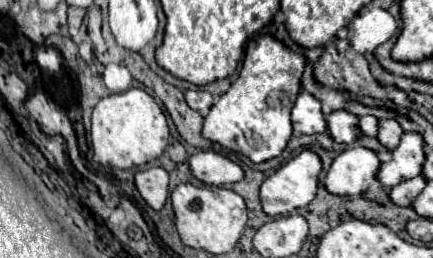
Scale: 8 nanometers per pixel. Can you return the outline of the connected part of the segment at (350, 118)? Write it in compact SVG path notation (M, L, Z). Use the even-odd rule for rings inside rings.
M336 110L326 116L326 126L328 134L336 142L354 142L360 136L360 126L358 126L358 116L346 112L346 110Z

